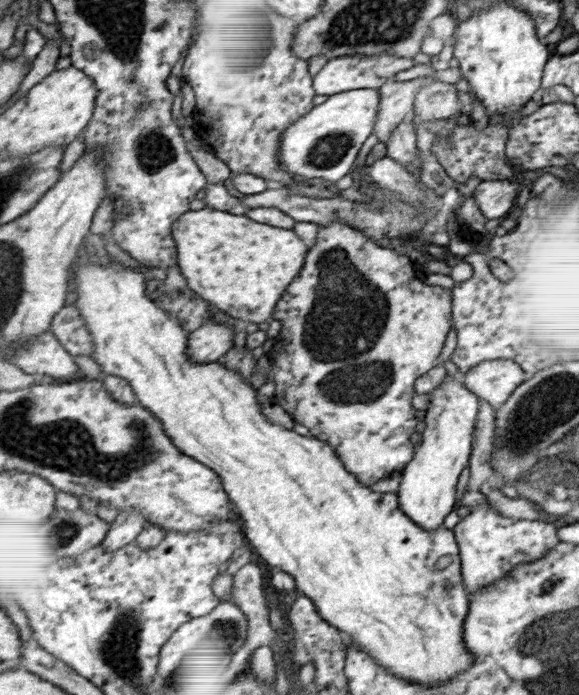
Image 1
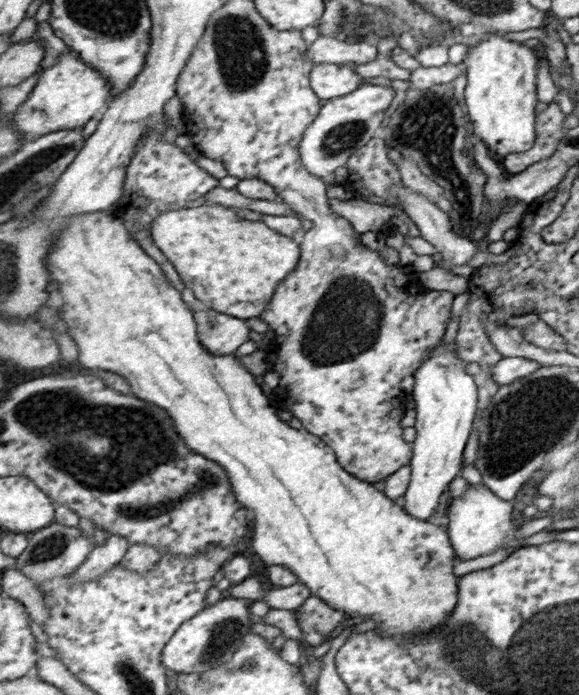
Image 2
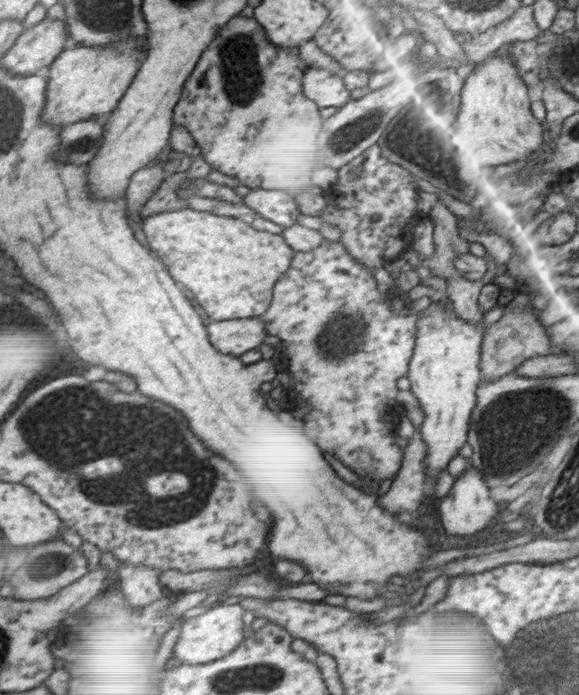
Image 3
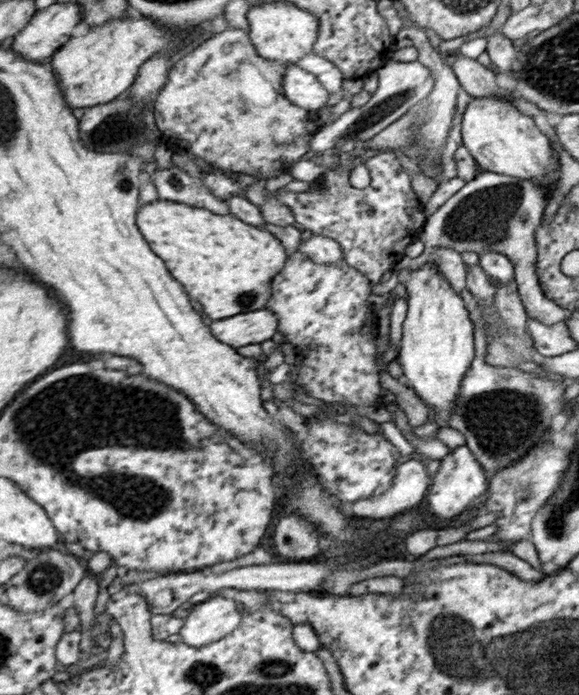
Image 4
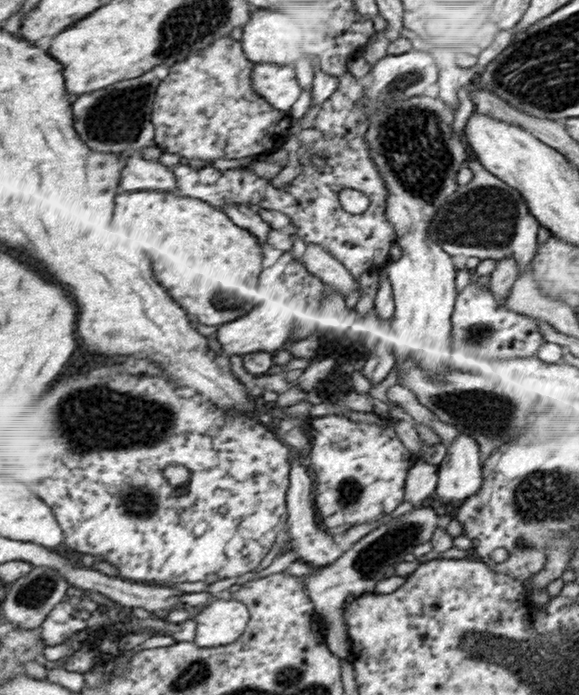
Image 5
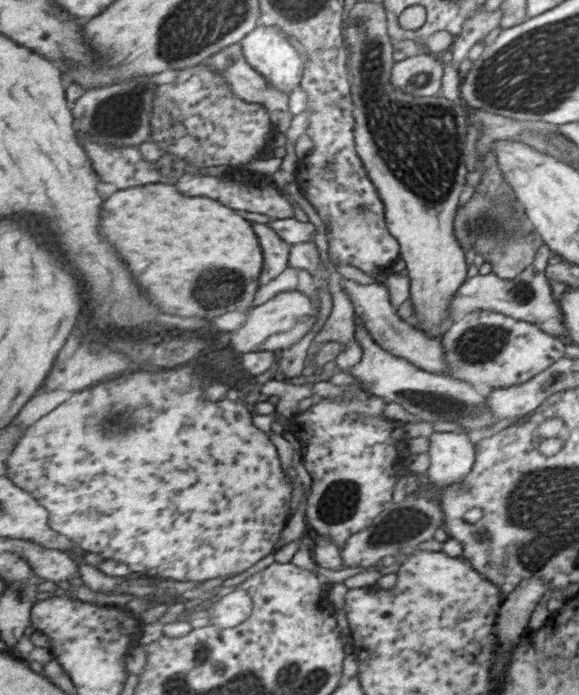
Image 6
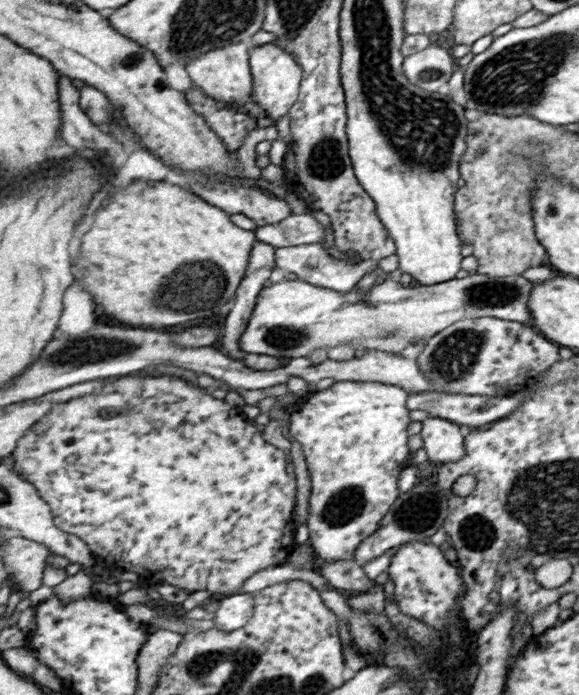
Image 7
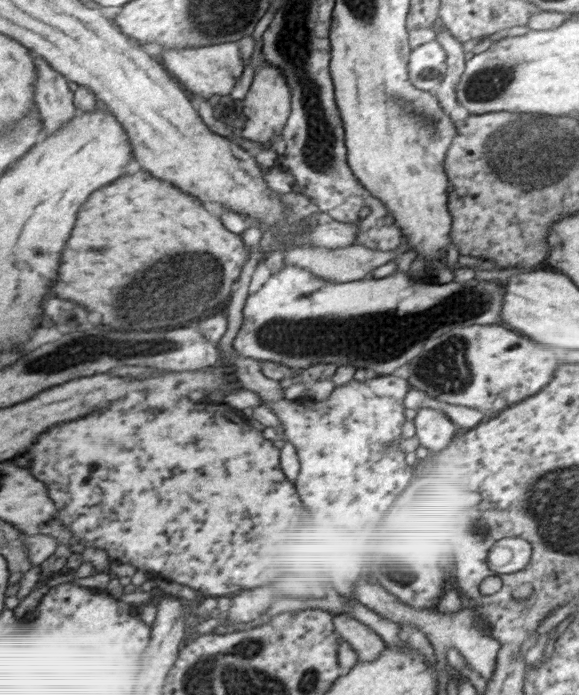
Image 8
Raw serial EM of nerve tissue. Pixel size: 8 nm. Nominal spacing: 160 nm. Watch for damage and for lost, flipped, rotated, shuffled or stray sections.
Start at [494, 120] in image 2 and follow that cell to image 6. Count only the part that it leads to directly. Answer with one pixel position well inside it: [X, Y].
[571, 219]

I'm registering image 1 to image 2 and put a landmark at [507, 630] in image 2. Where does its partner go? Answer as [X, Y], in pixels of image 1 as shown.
[507, 630]

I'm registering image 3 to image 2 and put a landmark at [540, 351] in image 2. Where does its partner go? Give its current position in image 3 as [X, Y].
[544, 356]

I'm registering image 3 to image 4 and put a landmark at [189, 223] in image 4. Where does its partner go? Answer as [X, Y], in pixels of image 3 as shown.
[186, 224]

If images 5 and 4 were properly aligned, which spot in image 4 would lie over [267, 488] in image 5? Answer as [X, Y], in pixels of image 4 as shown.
[260, 476]

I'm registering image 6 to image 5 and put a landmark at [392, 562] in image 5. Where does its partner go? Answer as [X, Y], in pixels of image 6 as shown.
[385, 556]

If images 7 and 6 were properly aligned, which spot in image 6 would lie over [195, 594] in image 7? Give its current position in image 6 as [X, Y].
[203, 588]

